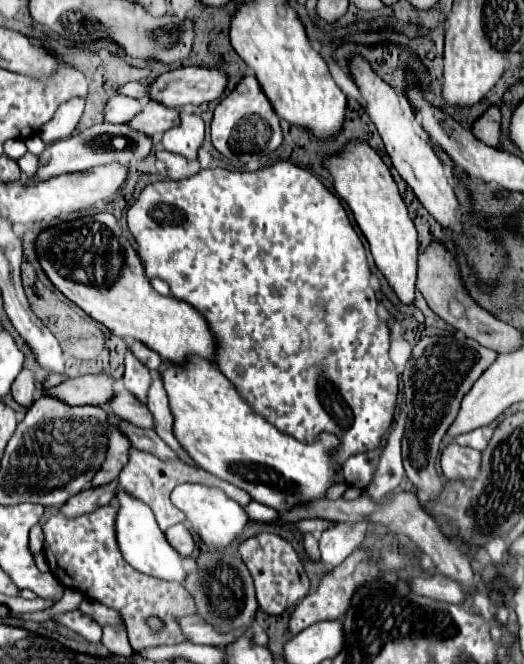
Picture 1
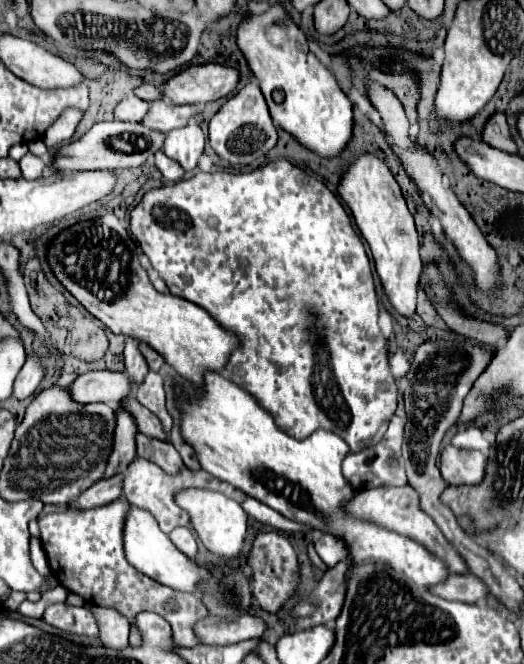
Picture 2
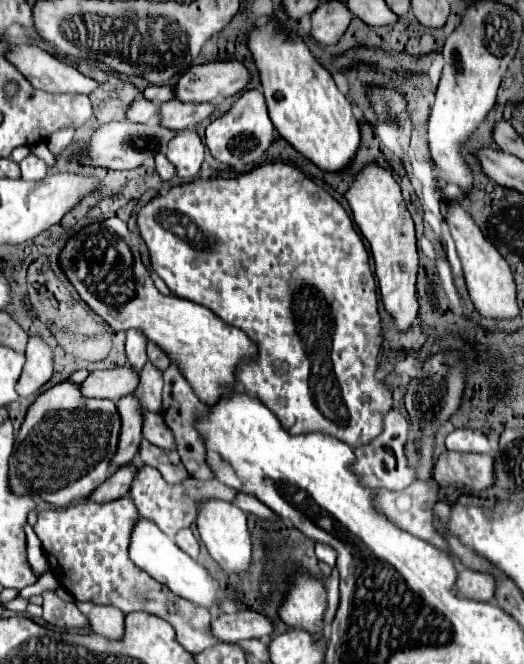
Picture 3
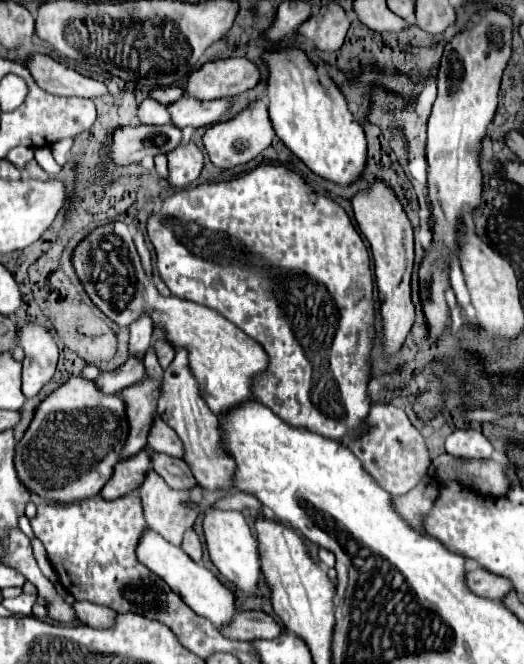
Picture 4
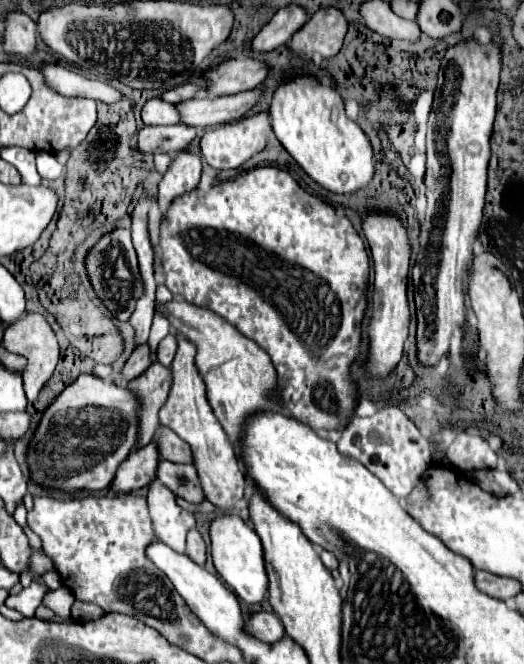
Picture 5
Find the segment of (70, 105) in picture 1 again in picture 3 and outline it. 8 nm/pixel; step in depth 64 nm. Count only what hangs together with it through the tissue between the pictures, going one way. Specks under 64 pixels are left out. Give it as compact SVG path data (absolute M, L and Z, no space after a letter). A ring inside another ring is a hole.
M60 130L60 132L56 132L56 134L52 134L50 138L48 138L48 148L50 148L50 152L54 154L54 156L60 156L68 146L70 146L70 142L72 142L72 130L68 132L64 132L64 130Z

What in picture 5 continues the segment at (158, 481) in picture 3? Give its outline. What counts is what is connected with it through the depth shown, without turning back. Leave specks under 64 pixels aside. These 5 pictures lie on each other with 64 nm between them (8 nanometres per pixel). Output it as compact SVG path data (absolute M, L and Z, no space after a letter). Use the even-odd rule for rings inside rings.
M158 480L150 482L146 496L156 536L172 550L186 554L186 536L194 528L194 516L176 504L176 496Z

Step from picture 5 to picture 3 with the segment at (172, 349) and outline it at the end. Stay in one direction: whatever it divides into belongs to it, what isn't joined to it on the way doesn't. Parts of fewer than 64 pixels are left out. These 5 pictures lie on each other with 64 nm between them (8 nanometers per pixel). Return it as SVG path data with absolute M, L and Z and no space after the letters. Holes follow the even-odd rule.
M148 342L148 358L152 360L152 364L160 370L166 370L170 366L170 356L158 346L158 344L152 344Z

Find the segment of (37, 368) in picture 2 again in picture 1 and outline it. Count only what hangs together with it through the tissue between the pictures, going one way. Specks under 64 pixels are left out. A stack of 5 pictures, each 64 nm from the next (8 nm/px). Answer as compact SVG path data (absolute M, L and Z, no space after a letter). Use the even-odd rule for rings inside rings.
M22 368L22 372L18 374L18 378L12 384L12 396L18 404L28 408L34 402L34 392L36 392L34 372L30 368Z

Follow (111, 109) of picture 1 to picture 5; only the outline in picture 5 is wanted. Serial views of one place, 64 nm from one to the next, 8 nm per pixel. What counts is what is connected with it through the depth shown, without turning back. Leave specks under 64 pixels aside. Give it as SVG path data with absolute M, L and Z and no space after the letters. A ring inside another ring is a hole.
M152 98L144 104L142 108L142 120L146 126L162 126L162 124L178 124L180 122L180 112L176 112L176 106Z

